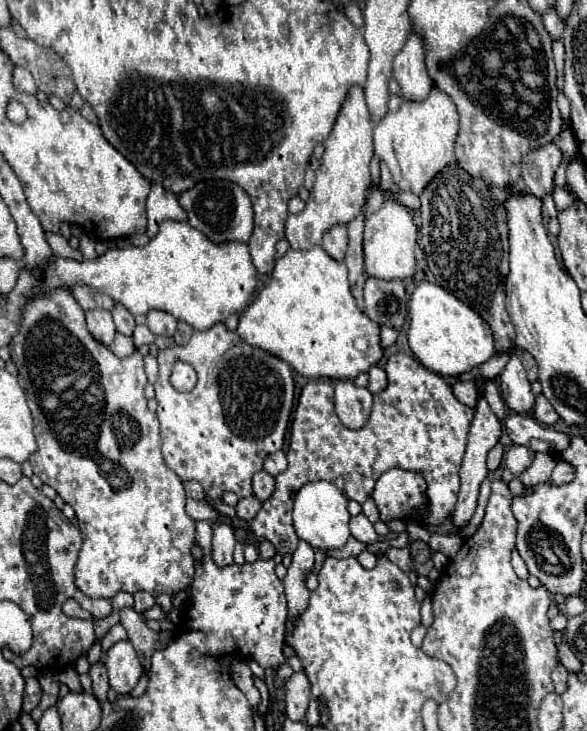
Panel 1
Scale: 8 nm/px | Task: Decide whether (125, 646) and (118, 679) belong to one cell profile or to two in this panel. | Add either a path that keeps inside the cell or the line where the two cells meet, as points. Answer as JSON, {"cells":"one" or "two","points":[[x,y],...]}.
{"cells":"one","points":[[125,664]]}

